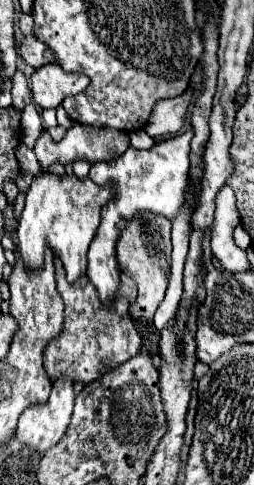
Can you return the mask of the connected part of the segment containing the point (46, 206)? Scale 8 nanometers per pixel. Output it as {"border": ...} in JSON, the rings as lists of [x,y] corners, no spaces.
{"border":[[[43,173],[37,175],[27,191],[27,201],[25,201],[25,209],[23,215],[19,219],[19,229],[17,229],[17,237],[19,237],[19,249],[21,249],[21,257],[25,261],[25,265],[29,269],[39,269],[43,265],[43,253],[45,247],[51,247],[53,253],[63,261],[63,267],[67,271],[67,279],[69,283],[73,283],[79,275],[85,273],[87,269],[87,251],[89,251],[89,243],[99,227],[99,213],[103,203],[107,203],[109,199],[113,199],[113,185],[97,185],[93,183],[89,177],[79,179],[75,173],[65,173],[63,177],[57,177],[53,173]]]}

